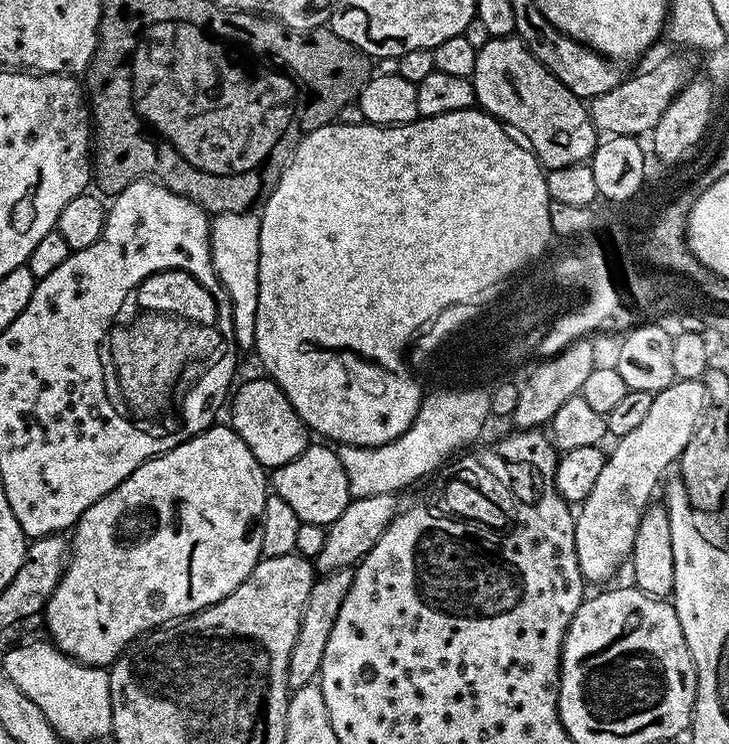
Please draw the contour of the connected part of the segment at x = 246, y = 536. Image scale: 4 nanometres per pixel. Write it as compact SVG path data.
M213 426L202 434L182 442L176 448L171 448L169 452L163 452L161 456L153 456L152 459L138 466L130 478L126 478L110 494L98 498L86 514L77 522L74 531L70 536L70 555L67 557L67 564L61 574L57 588L53 590L48 604L42 611L42 619L48 627L47 635L51 643L56 645L56 649L65 652L74 660L79 660L81 664L91 664L93 666L111 666L116 663L116 659L124 653L129 644L140 639L141 636L149 633L154 628L159 628L172 621L181 619L185 616L193 616L195 612L200 612L204 608L209 608L211 604L217 604L226 594L238 590L242 582L254 570L254 566L262 559L262 526L260 519L264 517L264 507L266 498L270 494L269 473L250 454L250 446L238 438L236 431L231 426Z

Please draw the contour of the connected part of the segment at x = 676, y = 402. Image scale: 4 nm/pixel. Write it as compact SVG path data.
M677 379L671 386L663 388L661 392L653 395L646 419L637 428L630 430L630 434L619 437L615 441L616 445L613 446L612 452L610 448L602 471L594 482L594 490L590 490L587 498L580 501L578 511L575 513L574 546L580 573L584 575L585 581L589 585L600 584L603 580L610 579L623 564L625 567L626 561L632 555L634 538L638 534L638 526L642 522L644 511L653 503L652 495L655 492L657 495L658 485L665 479L664 471L671 464L673 467L686 449L686 444L690 442L695 428L705 414L707 402L707 391L701 379Z

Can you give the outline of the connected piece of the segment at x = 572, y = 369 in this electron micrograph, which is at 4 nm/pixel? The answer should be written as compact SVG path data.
M585 338L574 341L556 356L541 359L540 365L525 378L524 384L519 385L518 406L512 411L511 423L516 423L513 425L520 430L536 430L552 421L558 406L577 395L586 377L595 370L593 349L592 340Z

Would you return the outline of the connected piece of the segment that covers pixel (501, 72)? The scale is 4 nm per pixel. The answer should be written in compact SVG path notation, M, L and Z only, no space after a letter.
M494 36L486 46L476 49L474 74L470 79L477 105L523 137L545 169L582 164L591 157L598 133L585 101L566 90L566 86L530 54L519 36Z

